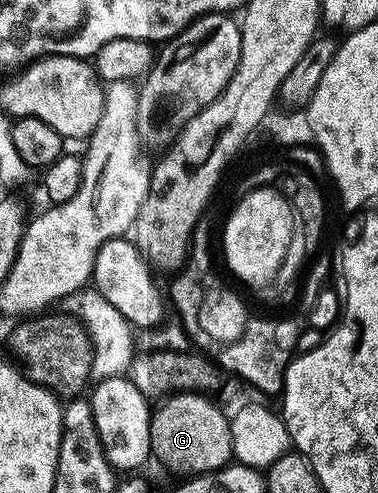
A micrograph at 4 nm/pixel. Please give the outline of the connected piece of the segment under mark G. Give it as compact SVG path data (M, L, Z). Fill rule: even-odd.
M174 393L160 404L161 407L152 412L149 417L151 425L151 445L149 450L154 460L158 459L163 466L177 477L189 477L194 475L207 475L210 471L219 471L223 467L230 466L234 458L232 451L232 435L229 428L230 416L224 415L215 404L212 398L201 393Z

